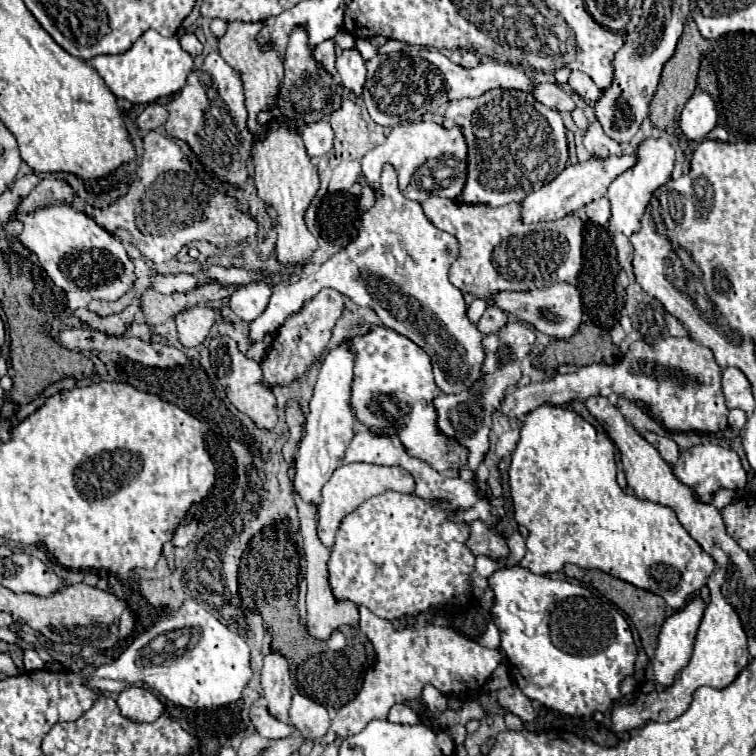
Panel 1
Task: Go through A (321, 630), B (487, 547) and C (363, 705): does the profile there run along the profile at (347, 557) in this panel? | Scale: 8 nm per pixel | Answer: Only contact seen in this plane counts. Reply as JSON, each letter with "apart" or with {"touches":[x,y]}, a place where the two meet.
{"A":{"touches":[331,586]},"B":{"touches":[466,539]},"C":{"touches":[377,614]}}

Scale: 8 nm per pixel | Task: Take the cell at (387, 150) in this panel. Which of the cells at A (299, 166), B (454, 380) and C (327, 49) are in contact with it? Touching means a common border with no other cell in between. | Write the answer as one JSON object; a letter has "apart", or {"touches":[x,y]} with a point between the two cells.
{"A":"apart","B":{"touches":[397,183]},"C":"apart"}

